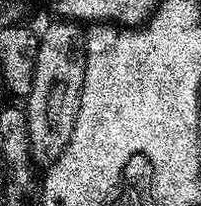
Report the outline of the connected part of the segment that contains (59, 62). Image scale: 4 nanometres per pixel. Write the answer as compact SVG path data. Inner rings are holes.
M74 21L57 22L46 32L41 32L32 93L24 99L30 156L42 169L52 166L60 157L60 153L64 153L64 149L73 140L86 68L86 41L83 28Z

